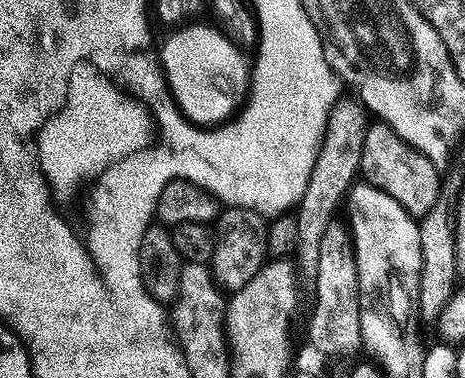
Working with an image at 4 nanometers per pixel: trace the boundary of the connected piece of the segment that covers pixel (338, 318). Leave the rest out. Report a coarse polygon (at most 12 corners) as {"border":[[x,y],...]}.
{"border":[[320,237],[310,343],[363,350],[354,241]]}

